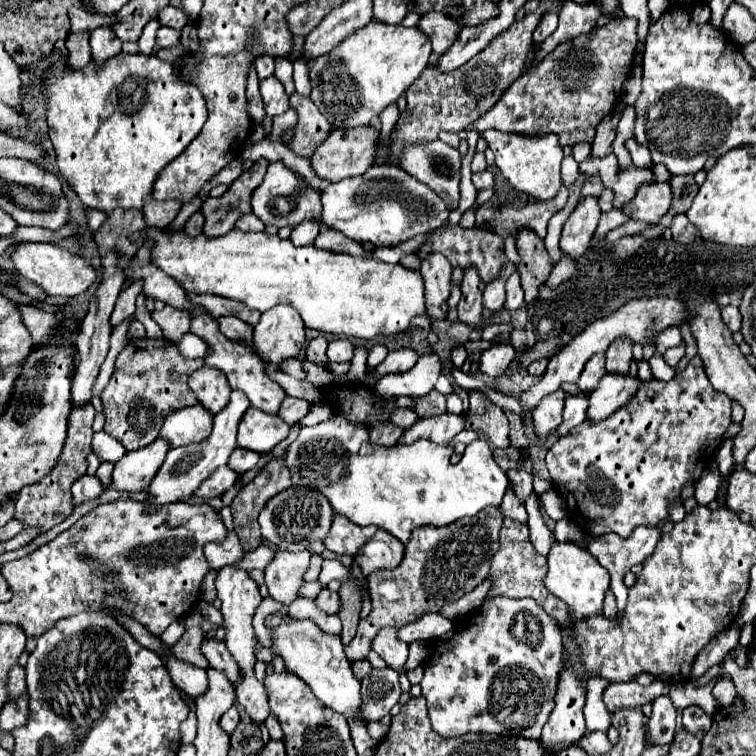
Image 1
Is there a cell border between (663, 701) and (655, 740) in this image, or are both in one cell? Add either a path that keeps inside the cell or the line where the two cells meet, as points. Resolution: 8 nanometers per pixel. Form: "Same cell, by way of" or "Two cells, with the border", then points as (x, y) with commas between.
Same cell, by way of (657, 715)

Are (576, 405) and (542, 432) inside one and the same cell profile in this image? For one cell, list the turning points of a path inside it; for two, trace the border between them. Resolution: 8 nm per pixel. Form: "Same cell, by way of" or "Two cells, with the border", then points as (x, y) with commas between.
Two cells, with the border (557, 433), (558, 426), (560, 426), (560, 424), (563, 422), (564, 402), (567, 394)

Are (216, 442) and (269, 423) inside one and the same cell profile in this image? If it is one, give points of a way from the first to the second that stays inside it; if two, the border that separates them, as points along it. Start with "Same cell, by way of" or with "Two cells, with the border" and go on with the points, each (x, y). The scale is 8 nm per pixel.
Two cells, with the border (238, 447), (238, 428), (240, 422), (242, 421), (242, 418), (244, 417), (244, 414), (247, 413), (248, 408), (251, 407)

